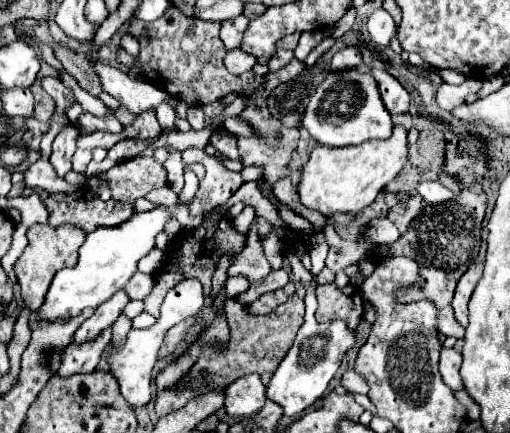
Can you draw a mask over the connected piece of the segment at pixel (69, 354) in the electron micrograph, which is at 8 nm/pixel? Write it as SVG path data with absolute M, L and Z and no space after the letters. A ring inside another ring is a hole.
M105 329L95 341L87 341L83 345L71 343L63 351L61 365L55 375L57 377L71 377L77 373L93 373L101 355L103 355L103 349L109 345L109 341L111 341L111 329Z

